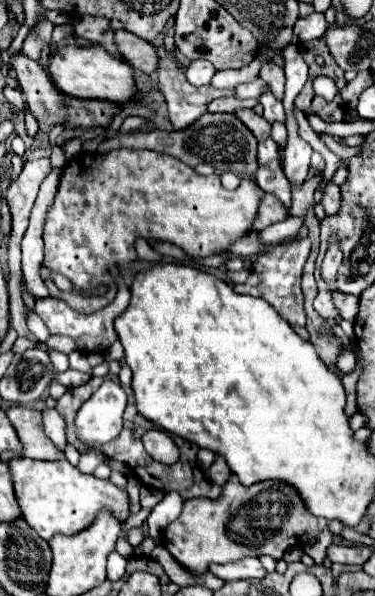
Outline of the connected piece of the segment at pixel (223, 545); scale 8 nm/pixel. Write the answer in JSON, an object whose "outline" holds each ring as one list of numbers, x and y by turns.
{"outline":[[230,473,228,481,222,485,222,495,220,499,208,499,208,497,198,497,198,499,188,499,184,501,184,509,176,521,172,521,164,533,164,545,168,551,180,561,184,567,196,573,204,573,210,563,228,563,228,561,238,561,240,557,260,557,260,555,270,555,274,559,280,559,282,553,290,547,306,547,312,543,318,533,324,529,326,521,314,517,308,507,304,507,304,501,300,493,284,481,260,481,250,487,242,485,234,473]]}

